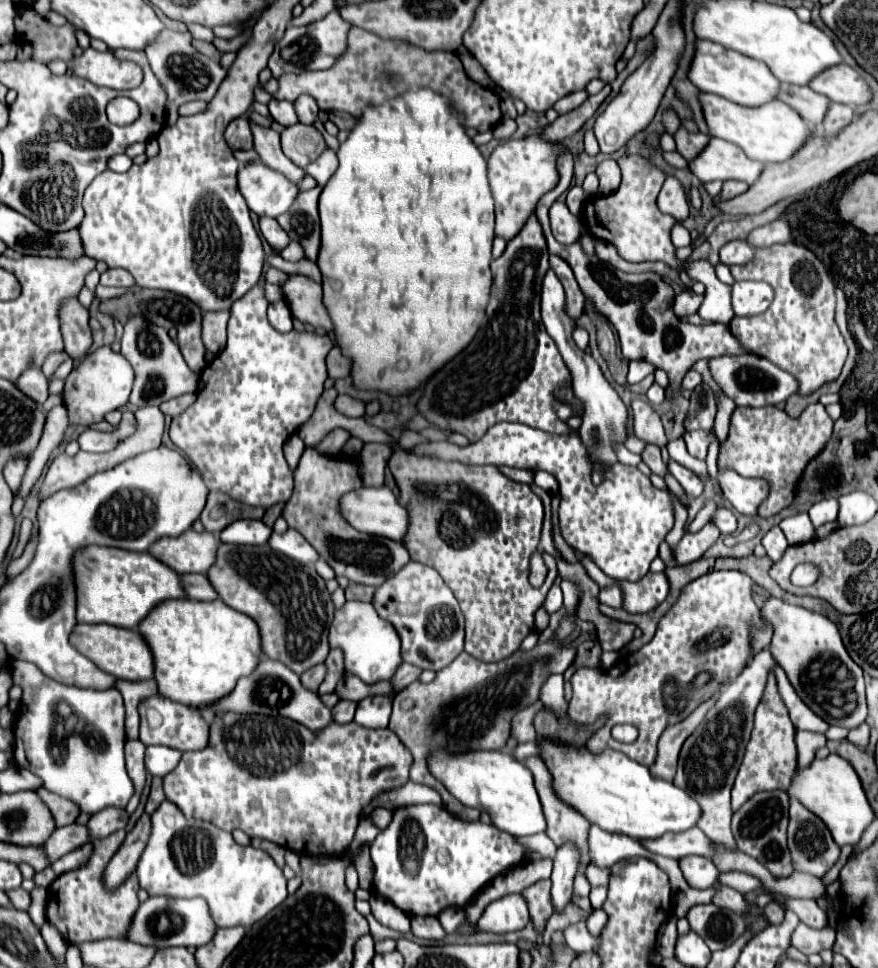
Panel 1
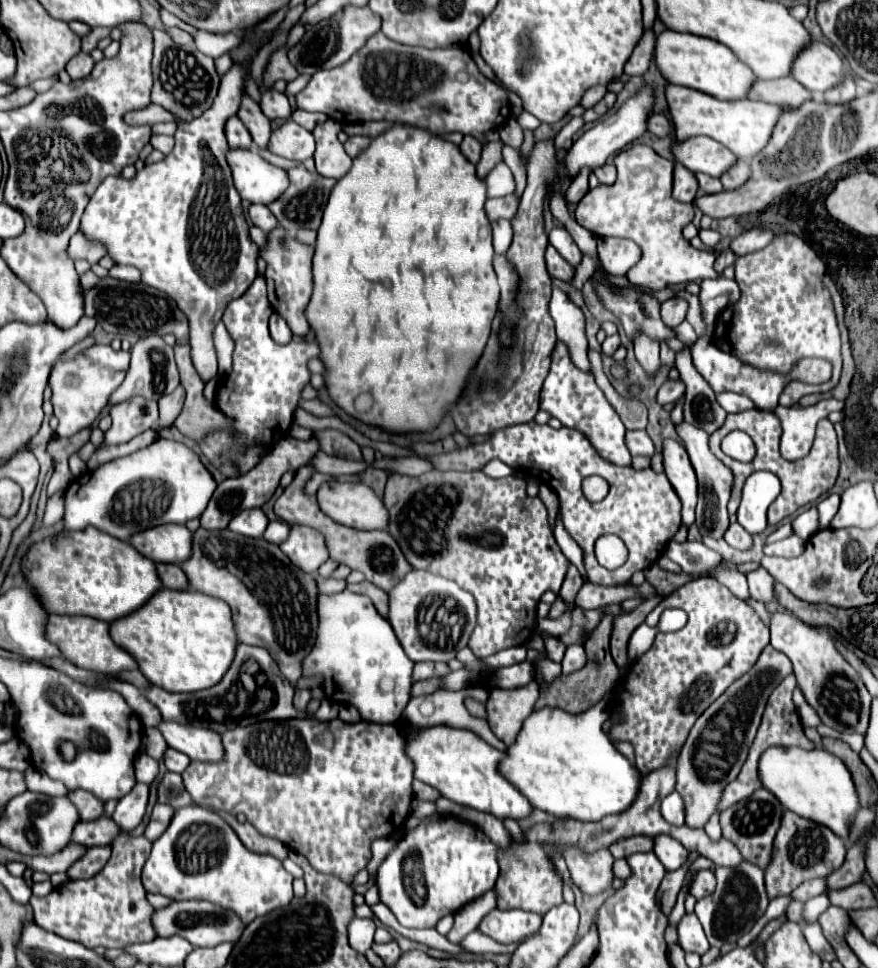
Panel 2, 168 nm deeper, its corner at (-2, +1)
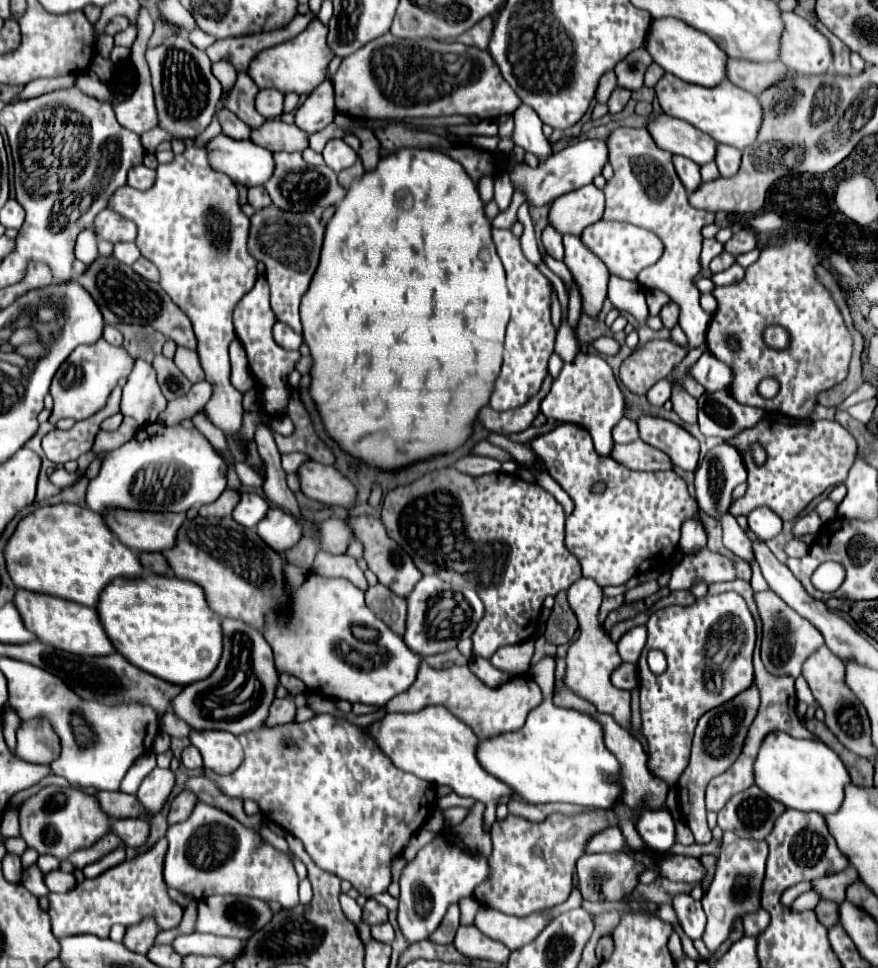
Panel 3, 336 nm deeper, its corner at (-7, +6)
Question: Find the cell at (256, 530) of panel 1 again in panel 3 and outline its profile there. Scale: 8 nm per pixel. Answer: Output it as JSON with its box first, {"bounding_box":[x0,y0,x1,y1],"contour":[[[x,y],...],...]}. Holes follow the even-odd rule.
{"bounding_box":[234,492,268,528],"contour":[[[242,492],[240,502],[234,508],[234,520],[246,528],[254,528],[258,520],[266,516],[266,512],[268,512],[268,502],[262,496]]]}

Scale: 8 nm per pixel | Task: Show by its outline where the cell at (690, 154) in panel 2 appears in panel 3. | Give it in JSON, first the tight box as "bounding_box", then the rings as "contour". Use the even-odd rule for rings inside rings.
{"bounding_box":[646,114,716,166],"contour":[[[658,114],[652,122],[646,124],[646,130],[650,132],[656,146],[668,150],[670,154],[686,156],[700,166],[714,160],[716,142],[688,122],[668,114]]]}

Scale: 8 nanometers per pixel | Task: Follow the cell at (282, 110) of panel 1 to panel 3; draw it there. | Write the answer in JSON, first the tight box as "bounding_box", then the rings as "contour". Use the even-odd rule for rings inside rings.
{"bounding_box":[256,90,284,118],"contour":[[[260,90],[256,96],[256,110],[264,118],[278,118],[284,108],[284,94],[278,90]]]}

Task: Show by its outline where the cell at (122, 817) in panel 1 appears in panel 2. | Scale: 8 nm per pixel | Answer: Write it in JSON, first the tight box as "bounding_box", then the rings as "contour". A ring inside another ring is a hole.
{"bounding_box":[113,783,149,831],"contour":[[[137,783],[119,803],[117,809],[113,813],[113,821],[121,827],[121,831],[131,831],[135,829],[143,815],[145,815],[145,807],[147,807],[147,797],[149,797],[149,785]]]}

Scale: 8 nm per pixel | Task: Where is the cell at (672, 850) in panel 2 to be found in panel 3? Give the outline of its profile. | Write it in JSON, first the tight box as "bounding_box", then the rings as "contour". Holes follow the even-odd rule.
{"bounding_box":[634,810,674,852],"contour":[[[644,810],[634,820],[634,826],[640,838],[646,842],[648,848],[656,852],[666,852],[674,844],[674,822],[668,810]],[[638,820],[638,822],[636,822]]]}

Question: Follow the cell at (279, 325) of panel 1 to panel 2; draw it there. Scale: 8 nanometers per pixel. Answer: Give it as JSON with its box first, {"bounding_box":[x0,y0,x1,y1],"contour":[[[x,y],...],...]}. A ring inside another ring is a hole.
{"bounding_box":[269,313,293,343],"contour":[[[273,313],[271,319],[269,319],[269,331],[271,331],[271,337],[277,341],[277,343],[289,343],[293,333],[287,325],[287,321],[279,315],[279,313]]]}

